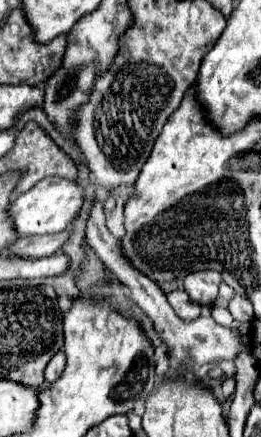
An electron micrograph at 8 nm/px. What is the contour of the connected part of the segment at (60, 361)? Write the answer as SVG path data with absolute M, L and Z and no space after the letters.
M58 352L58 354L50 360L50 364L46 366L46 372L44 372L46 380L52 384L54 380L58 380L58 376L62 376L64 368L66 368L66 356L64 356L64 352Z

